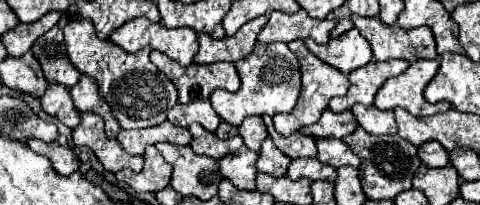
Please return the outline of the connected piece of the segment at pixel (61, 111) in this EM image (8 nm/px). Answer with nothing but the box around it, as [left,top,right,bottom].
[41,83,81,129]

